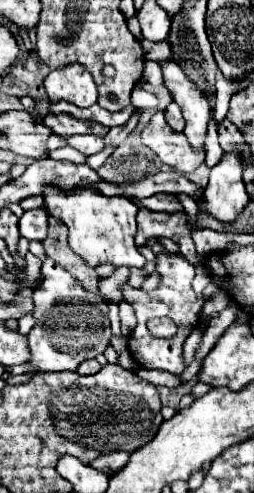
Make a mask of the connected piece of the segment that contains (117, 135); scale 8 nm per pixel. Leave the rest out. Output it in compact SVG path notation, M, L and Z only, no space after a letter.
M137 109L137 111L135 111L135 115L131 115L131 119L129 119L125 125L119 125L119 127L109 129L109 133L103 137L103 139L105 139L105 143L115 143L115 145L123 143L123 141L129 137L129 133L135 129L135 125L137 125L137 121L139 121L141 111L143 111L143 109Z

